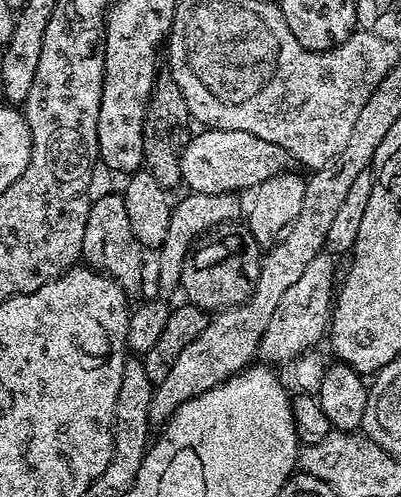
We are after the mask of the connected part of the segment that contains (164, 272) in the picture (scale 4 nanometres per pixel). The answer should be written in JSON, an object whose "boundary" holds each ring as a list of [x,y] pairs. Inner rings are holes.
{"boundary":[[[187,192],[184,195],[180,202],[174,203],[169,216],[169,229],[162,246],[157,250],[157,254],[159,254],[159,286],[163,290],[171,290],[174,286],[176,289],[182,283],[185,260],[204,235],[222,227],[219,226],[222,222],[227,222],[230,218],[242,219],[245,214],[245,202],[244,199],[243,202],[239,199],[242,197],[238,193],[197,194]]]}

